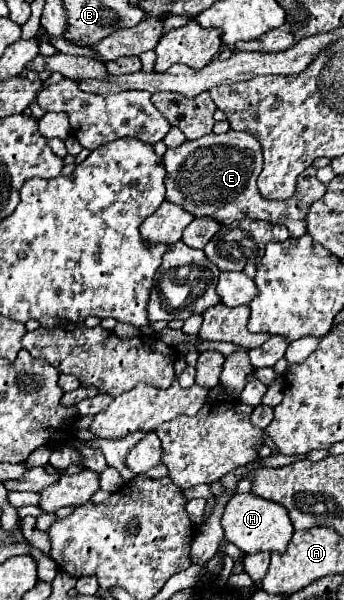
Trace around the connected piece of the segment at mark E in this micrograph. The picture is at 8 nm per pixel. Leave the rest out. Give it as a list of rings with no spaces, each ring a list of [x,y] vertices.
[[[228,130],[226,134],[186,140],[182,146],[166,150],[162,164],[166,168],[166,200],[182,206],[192,216],[210,216],[224,226],[242,218],[266,220],[286,226],[292,238],[306,234],[308,208],[326,192],[326,186],[316,178],[316,168],[310,166],[298,176],[296,192],[290,200],[264,200],[256,190],[256,178],[262,170],[262,148],[248,132]]]

